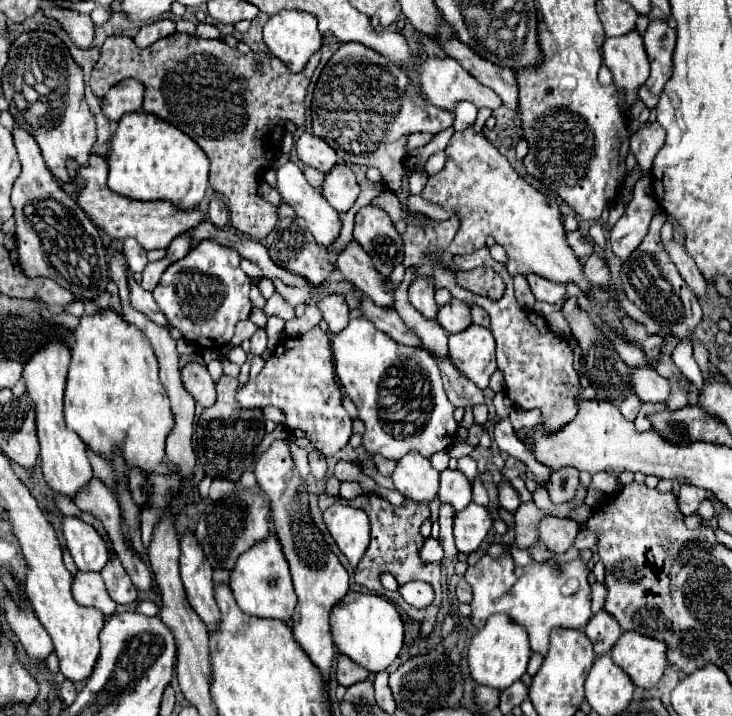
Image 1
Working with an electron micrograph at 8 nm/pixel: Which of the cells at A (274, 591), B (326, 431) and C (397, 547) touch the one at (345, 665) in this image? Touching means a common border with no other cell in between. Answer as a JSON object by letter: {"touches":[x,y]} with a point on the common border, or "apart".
{"A":"apart","B":"apart","C":"apart"}

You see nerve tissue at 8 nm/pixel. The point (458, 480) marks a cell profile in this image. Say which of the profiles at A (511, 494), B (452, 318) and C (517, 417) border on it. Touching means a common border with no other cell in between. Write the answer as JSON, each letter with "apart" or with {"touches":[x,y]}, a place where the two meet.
{"A":"apart","B":"apart","C":"apart"}

